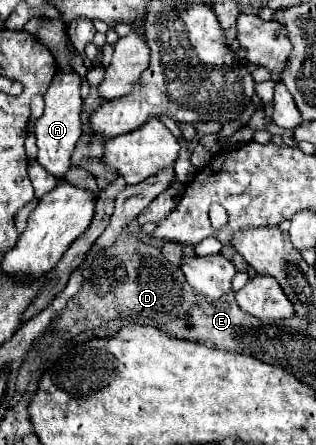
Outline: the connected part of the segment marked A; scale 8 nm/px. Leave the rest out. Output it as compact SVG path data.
M57 71L47 93L45 93L45 113L31 127L31 131L37 137L37 149L39 149L37 163L57 179L61 179L73 167L71 165L71 153L75 149L75 143L81 137L79 85L81 85L81 77L77 73Z

